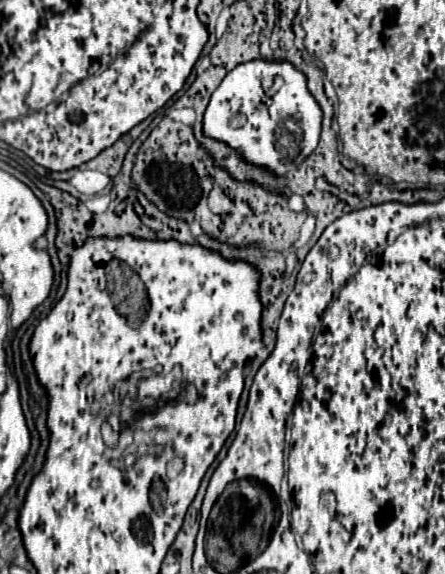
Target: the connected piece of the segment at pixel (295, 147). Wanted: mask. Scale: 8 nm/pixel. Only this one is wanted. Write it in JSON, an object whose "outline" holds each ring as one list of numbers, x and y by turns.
{"outline":[[253,59,229,71,215,89,205,111,203,133,239,149,249,163,265,165,277,175,285,175,315,151,321,121,323,111,307,89,305,73,285,59]]}

